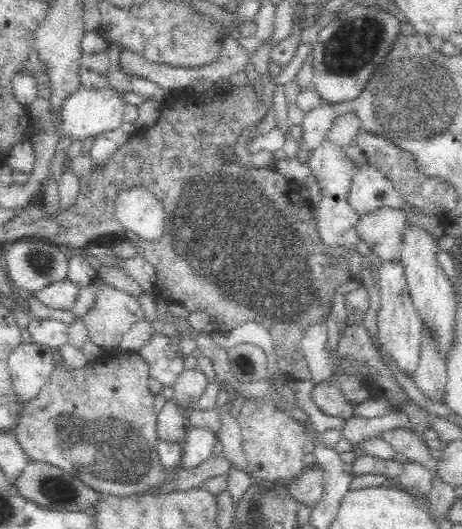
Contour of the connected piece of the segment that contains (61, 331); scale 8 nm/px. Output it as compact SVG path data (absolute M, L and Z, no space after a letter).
M31 316L28 322L30 338L33 343L59 349L68 343L68 325L60 320L45 318L39 320Z

